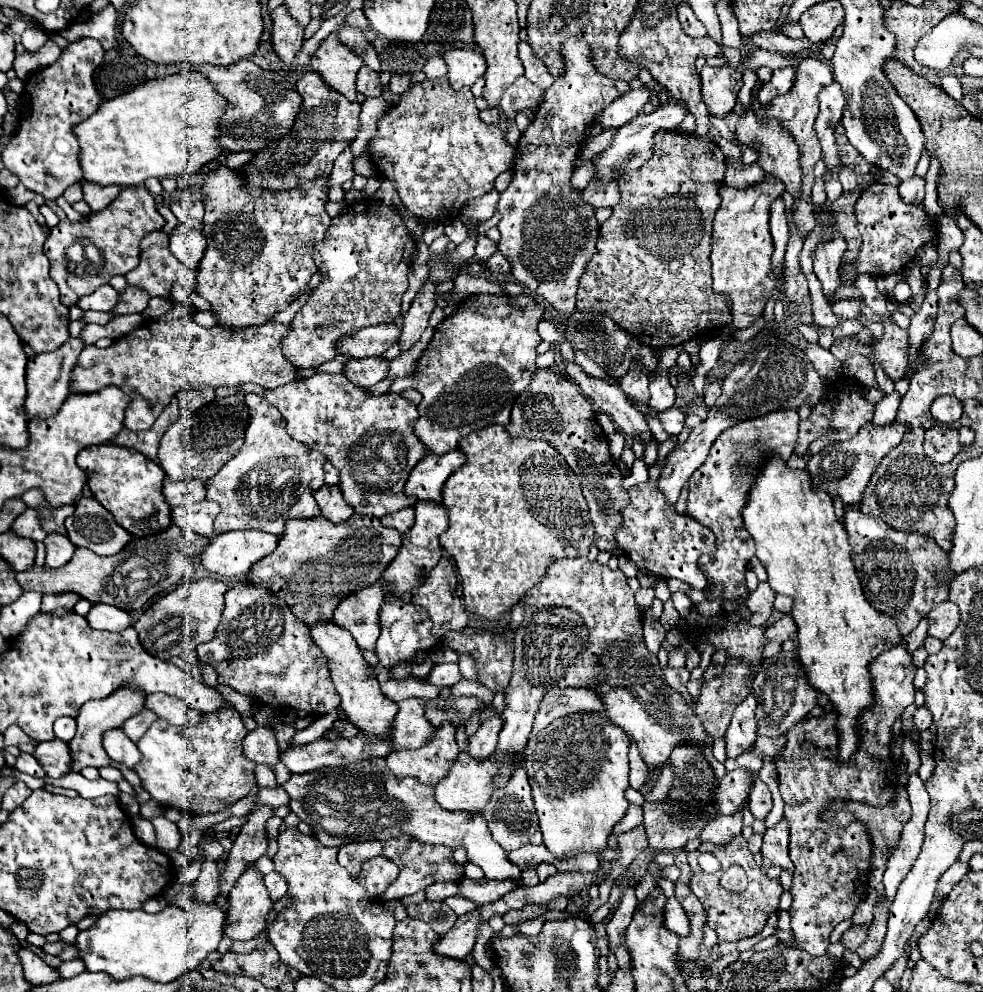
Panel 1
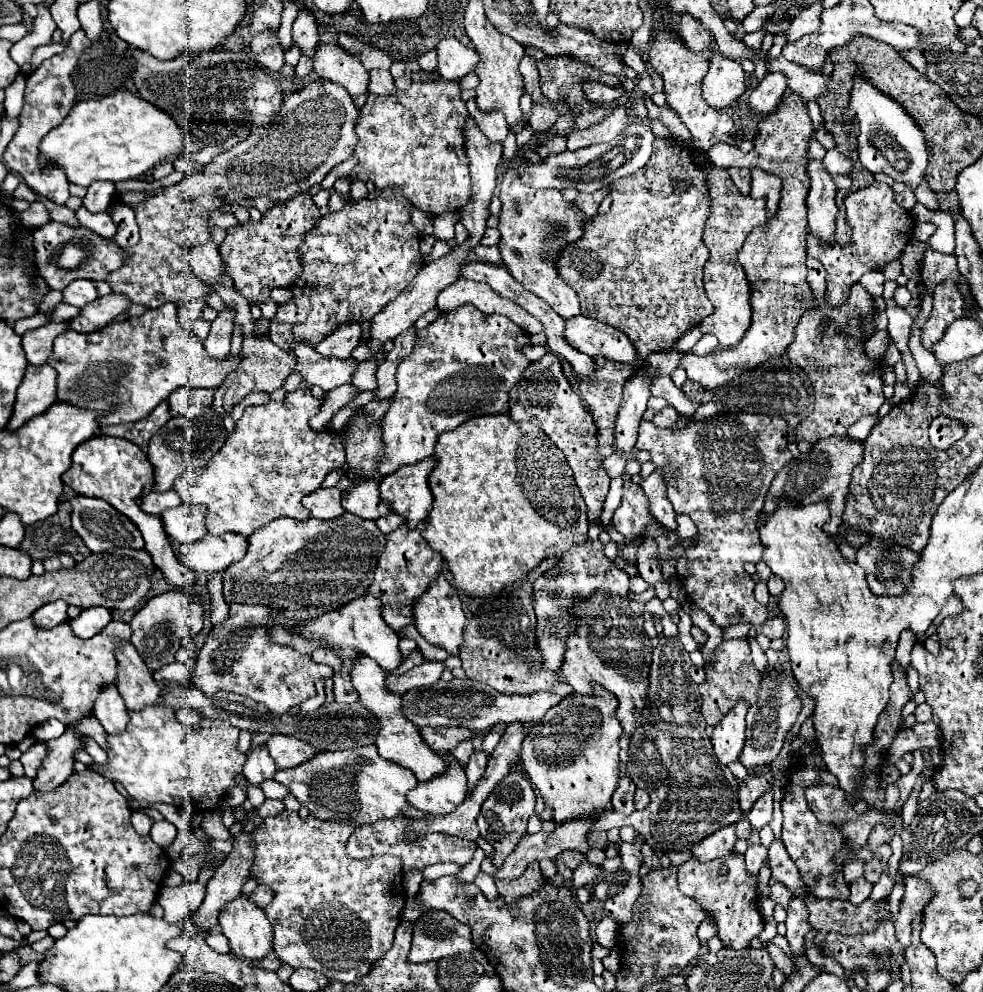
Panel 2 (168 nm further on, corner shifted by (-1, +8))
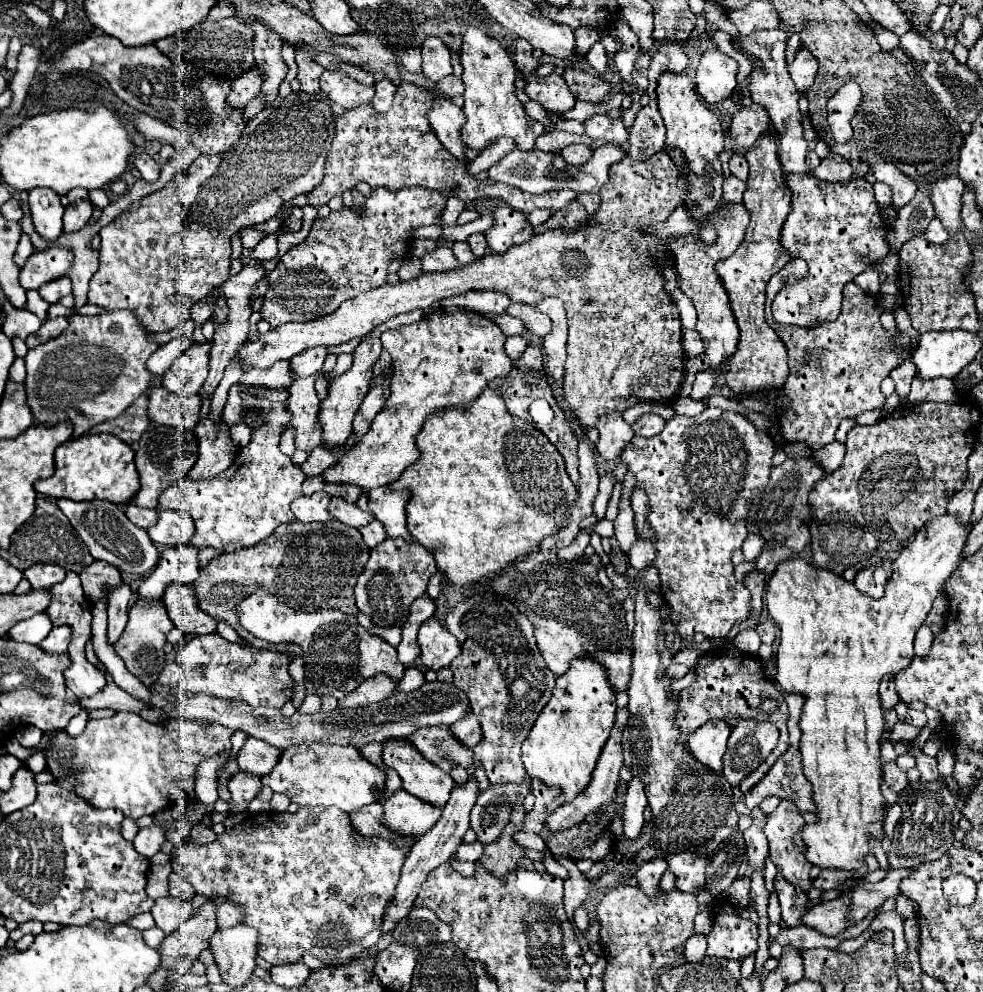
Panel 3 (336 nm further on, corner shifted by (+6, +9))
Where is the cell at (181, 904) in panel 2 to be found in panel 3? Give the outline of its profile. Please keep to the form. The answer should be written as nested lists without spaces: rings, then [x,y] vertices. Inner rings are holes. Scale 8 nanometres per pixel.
[[[166,895],[162,899],[156,899],[152,907],[152,917],[156,921],[156,927],[160,927],[166,935],[172,935],[186,919],[192,917],[192,901],[182,901],[178,897]]]

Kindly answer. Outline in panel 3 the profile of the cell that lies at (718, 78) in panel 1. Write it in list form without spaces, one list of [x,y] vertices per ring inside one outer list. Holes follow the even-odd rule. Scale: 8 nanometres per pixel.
[[[708,49],[696,69],[696,89],[706,103],[720,103],[736,87],[738,63],[718,49]]]

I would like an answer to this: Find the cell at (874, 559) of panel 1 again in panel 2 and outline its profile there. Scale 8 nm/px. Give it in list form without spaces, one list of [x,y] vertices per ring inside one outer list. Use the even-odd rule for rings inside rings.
[[[873,538],[857,550],[857,564],[865,570],[865,580],[877,596],[905,592],[911,584],[911,570],[917,560],[917,552],[899,546],[889,548]]]

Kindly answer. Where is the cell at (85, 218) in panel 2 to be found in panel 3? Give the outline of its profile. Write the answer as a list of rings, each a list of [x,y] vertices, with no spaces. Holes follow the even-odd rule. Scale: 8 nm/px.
[[[288,95],[286,99],[278,97],[270,107],[266,107],[264,111],[260,111],[254,119],[250,119],[246,123],[246,129],[242,131],[240,139],[232,145],[230,151],[226,153],[220,153],[220,155],[200,155],[186,171],[178,173],[164,189],[148,195],[146,199],[140,199],[140,203],[132,203],[130,209],[122,211],[122,215],[118,219],[114,219],[114,223],[108,223],[106,227],[102,227],[102,247],[100,247],[100,267],[98,271],[92,275],[90,279],[90,293],[88,293],[88,303],[94,303],[94,305],[102,305],[106,307],[108,311],[114,311],[114,309],[132,309],[136,313],[136,317],[142,321],[142,325],[148,329],[148,331],[154,331],[154,333],[160,333],[160,331],[172,331],[174,327],[178,327],[180,323],[184,323],[186,319],[190,319],[190,307],[210,295],[214,289],[218,289],[230,275],[230,253],[228,253],[228,239],[238,233],[242,227],[246,225],[256,225],[256,223],[264,223],[268,221],[270,217],[276,215],[276,211],[282,207],[282,203],[302,195],[302,193],[310,193],[310,189],[314,189],[320,181],[322,181],[322,175],[326,171],[326,155],[330,151],[330,143],[334,139],[334,117],[332,117],[332,107],[330,107],[330,101],[324,99],[324,97],[302,97],[302,95]]]

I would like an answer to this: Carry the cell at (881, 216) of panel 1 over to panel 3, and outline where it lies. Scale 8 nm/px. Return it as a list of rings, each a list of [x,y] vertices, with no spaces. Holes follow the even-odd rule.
[[[786,173],[786,183],[792,191],[792,213],[782,227],[782,245],[792,257],[806,259],[808,275],[776,295],[772,313],[778,323],[812,327],[836,319],[842,287],[888,255],[888,225],[874,199],[874,185],[862,177],[848,183],[828,183],[814,175]]]

